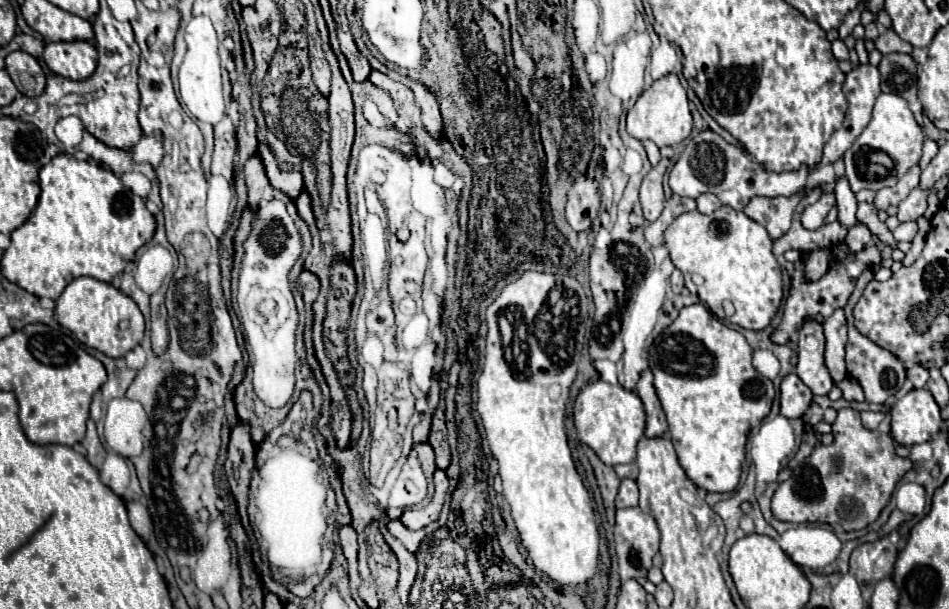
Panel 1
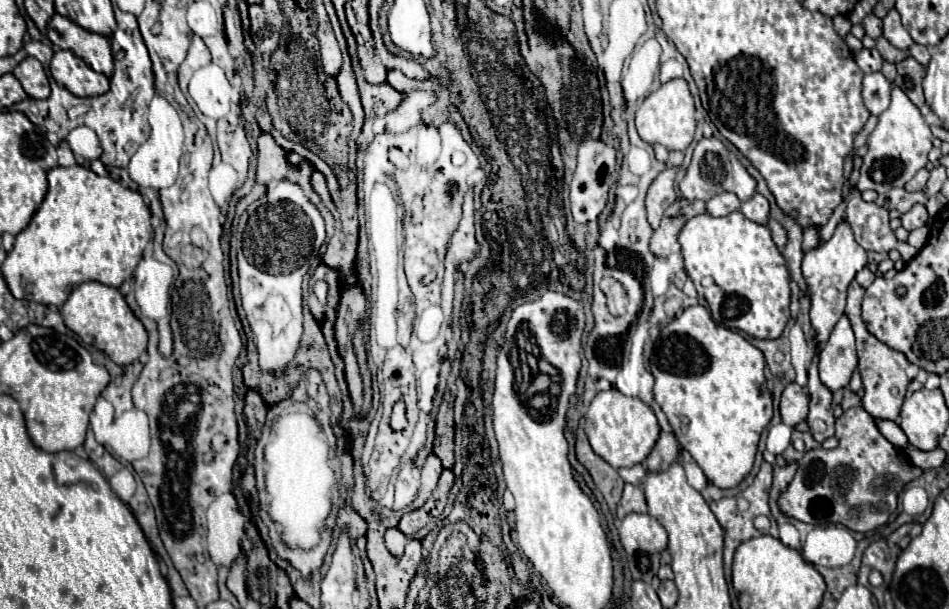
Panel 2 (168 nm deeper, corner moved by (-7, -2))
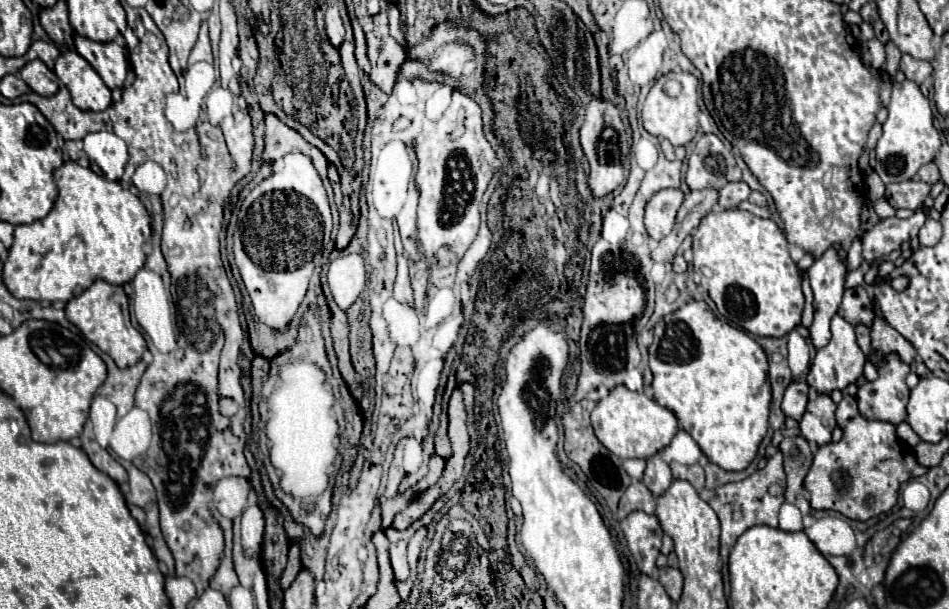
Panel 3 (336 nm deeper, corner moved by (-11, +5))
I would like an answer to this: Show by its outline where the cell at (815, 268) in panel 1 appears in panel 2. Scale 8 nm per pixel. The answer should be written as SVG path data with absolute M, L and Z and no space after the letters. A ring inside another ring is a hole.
M817 357L813 359L811 371L809 371L809 415L807 415L807 425L809 433L813 435L815 441L823 443L827 437L835 433L833 423L833 411L831 411L831 393L823 387L817 375Z

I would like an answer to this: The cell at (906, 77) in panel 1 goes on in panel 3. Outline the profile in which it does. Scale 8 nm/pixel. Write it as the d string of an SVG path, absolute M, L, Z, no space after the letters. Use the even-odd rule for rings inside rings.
M903 54L901 58L901 70L905 72L905 76L909 80L913 80L915 84L923 84L927 76L933 74L933 66L929 62L923 62L923 60L915 60L913 56L909 54Z

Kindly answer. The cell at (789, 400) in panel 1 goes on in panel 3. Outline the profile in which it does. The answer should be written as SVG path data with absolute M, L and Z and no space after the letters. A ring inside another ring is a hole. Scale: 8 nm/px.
M791 382L785 390L785 396L783 396L783 412L789 416L789 418L795 418L799 420L805 412L805 406L807 406L807 392L809 392L809 386L807 382Z

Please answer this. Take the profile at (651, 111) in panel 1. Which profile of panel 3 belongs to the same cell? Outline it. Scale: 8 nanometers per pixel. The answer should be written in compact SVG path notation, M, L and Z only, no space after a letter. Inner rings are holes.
M671 72L671 74L661 76L661 78L653 84L653 88L649 90L647 100L645 100L645 104L643 104L643 110L641 110L643 128L645 128L649 134L657 136L657 138L667 138L673 146L685 146L685 144L689 144L689 142L695 138L697 130L699 130L699 120L697 120L699 104L697 104L697 100L699 100L699 80L697 80L691 72L679 72L679 74ZM669 80L679 82L681 92L679 92L677 96L669 96L669 94L665 92L665 84L667 84Z

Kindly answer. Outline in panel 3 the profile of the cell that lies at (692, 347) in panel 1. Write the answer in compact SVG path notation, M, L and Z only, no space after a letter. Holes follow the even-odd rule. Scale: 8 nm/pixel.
M691 300L663 316L649 346L655 400L671 408L709 462L727 472L745 470L769 428L769 364L763 348L743 330L715 318L705 302Z

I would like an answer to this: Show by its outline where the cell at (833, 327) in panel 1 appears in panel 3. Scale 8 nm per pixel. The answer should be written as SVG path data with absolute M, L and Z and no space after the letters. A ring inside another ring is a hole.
M833 316L831 320L831 342L817 350L813 364L809 368L807 374L807 382L811 386L817 388L817 392L821 394L831 394L833 390L843 390L849 384L853 384L861 374L863 374L863 364L865 364L865 356L857 346L857 338L855 338L855 328L841 316Z

